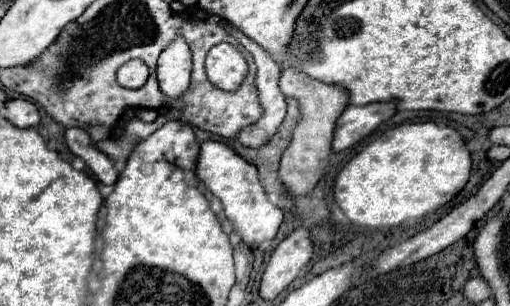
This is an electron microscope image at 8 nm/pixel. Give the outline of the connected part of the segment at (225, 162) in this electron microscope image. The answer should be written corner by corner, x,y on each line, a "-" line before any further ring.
220,141
200,143
198,179
204,183
204,187
214,197
218,197
222,201
226,217
234,221
236,231
242,235
242,241
246,245
256,249
276,237
284,213
268,201
264,187
258,179
258,169
252,163
248,163
246,159
242,159
232,147
228,147
226,143
220,143

